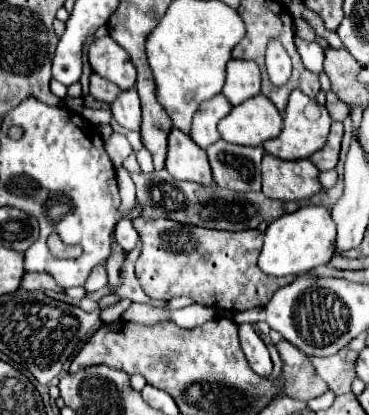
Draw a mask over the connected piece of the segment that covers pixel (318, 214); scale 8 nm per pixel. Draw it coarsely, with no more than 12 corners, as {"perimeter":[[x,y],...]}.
{"perimeter":[[325,206],[273,220],[259,268],[297,276],[329,264],[335,222]]}

